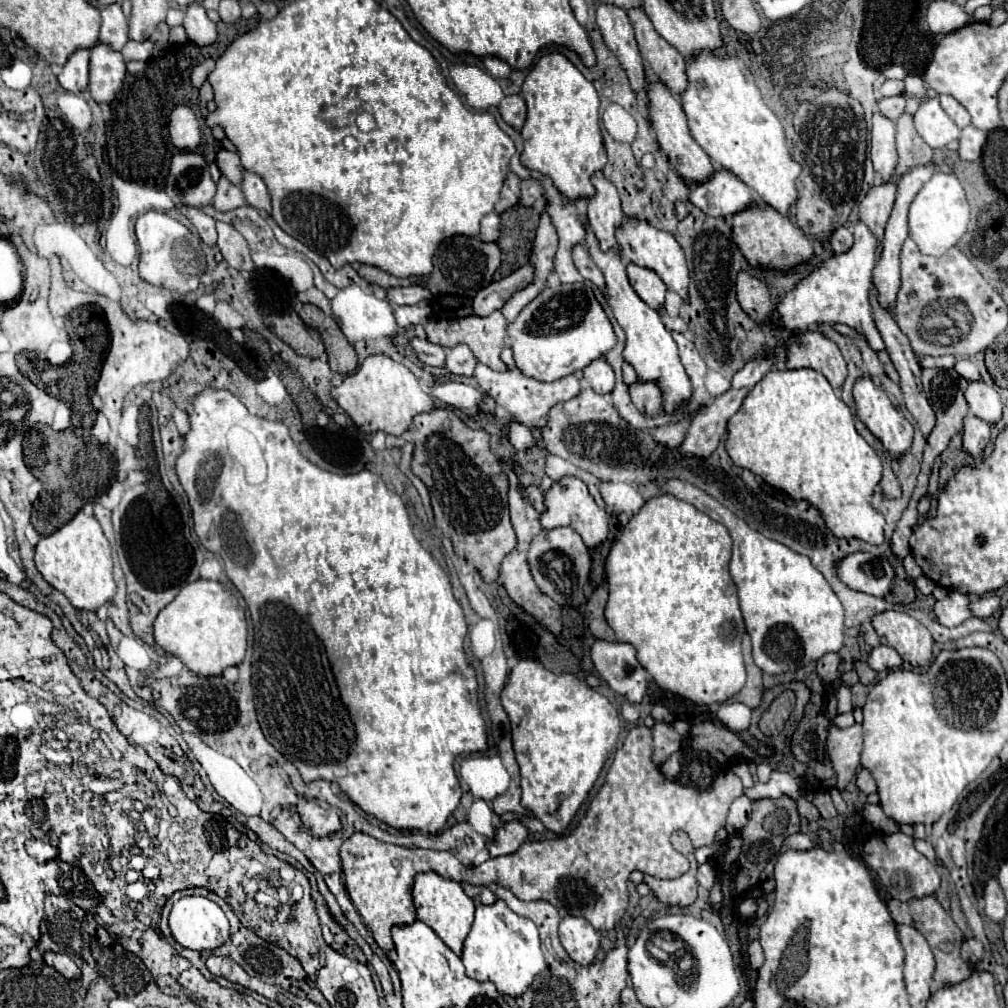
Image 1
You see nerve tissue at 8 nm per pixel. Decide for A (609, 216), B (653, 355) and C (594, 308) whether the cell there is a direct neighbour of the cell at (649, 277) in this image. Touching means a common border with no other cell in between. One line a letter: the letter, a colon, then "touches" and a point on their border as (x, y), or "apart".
A: apart
B: touches (636, 291)
C: apart

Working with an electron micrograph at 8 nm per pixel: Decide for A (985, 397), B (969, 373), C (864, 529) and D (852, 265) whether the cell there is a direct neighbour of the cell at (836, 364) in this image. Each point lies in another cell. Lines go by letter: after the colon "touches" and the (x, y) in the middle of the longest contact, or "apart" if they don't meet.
A: apart
B: apart
C: touches (818, 372)
D: touches (799, 335)

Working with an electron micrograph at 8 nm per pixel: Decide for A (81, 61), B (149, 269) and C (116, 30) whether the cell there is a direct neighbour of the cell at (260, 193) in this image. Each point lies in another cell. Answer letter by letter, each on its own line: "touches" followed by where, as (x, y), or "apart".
A: apart
B: apart
C: apart

